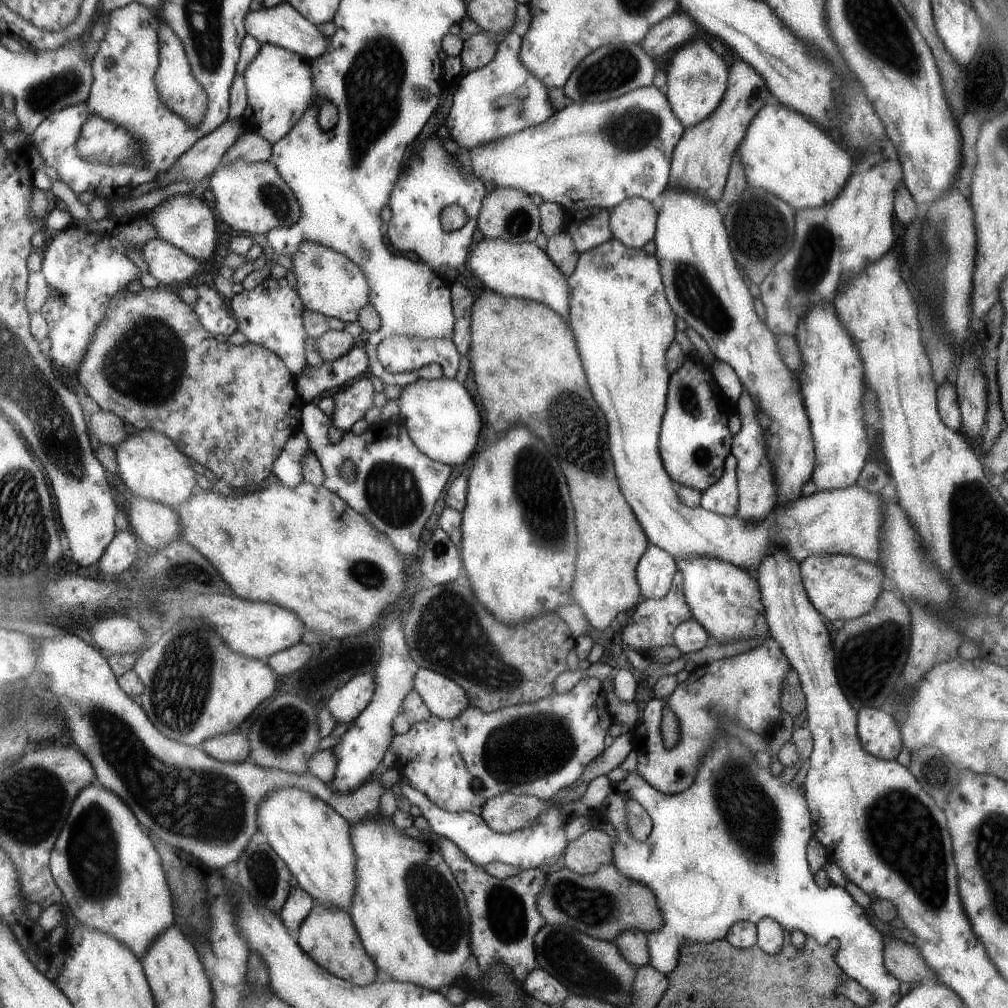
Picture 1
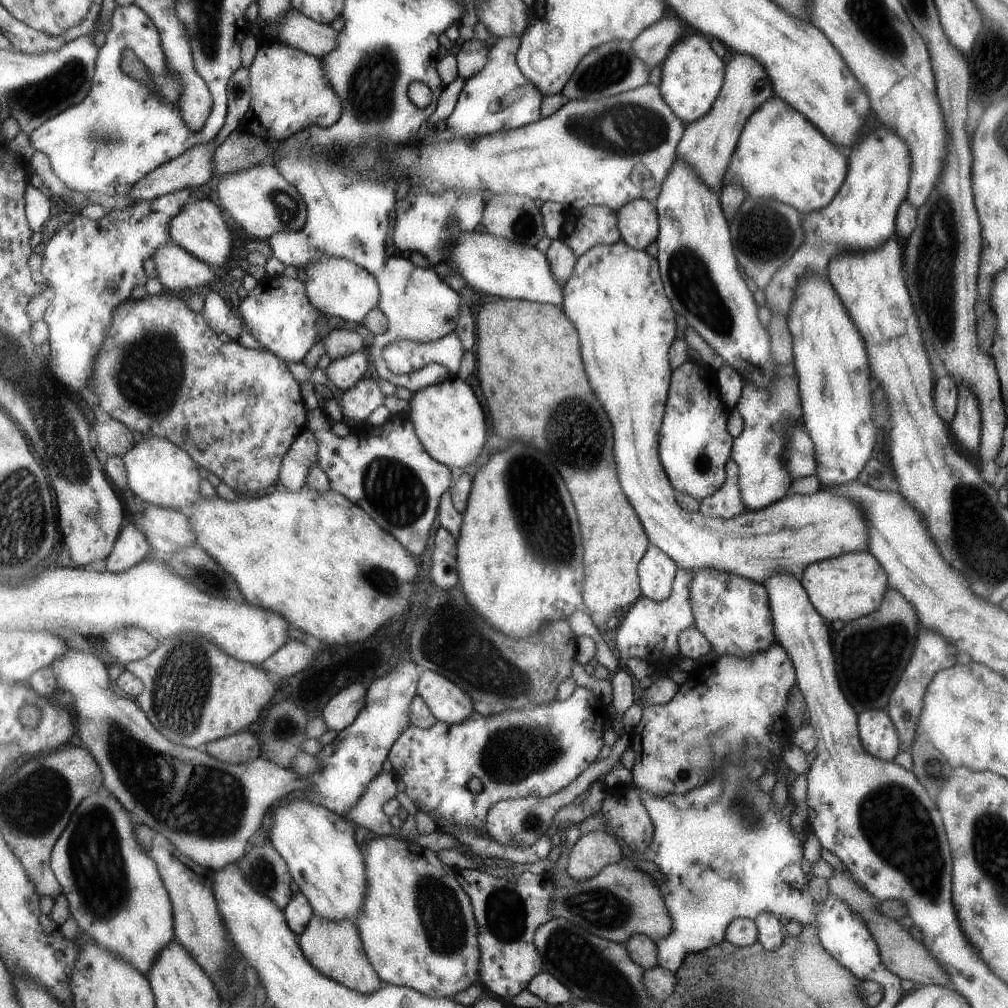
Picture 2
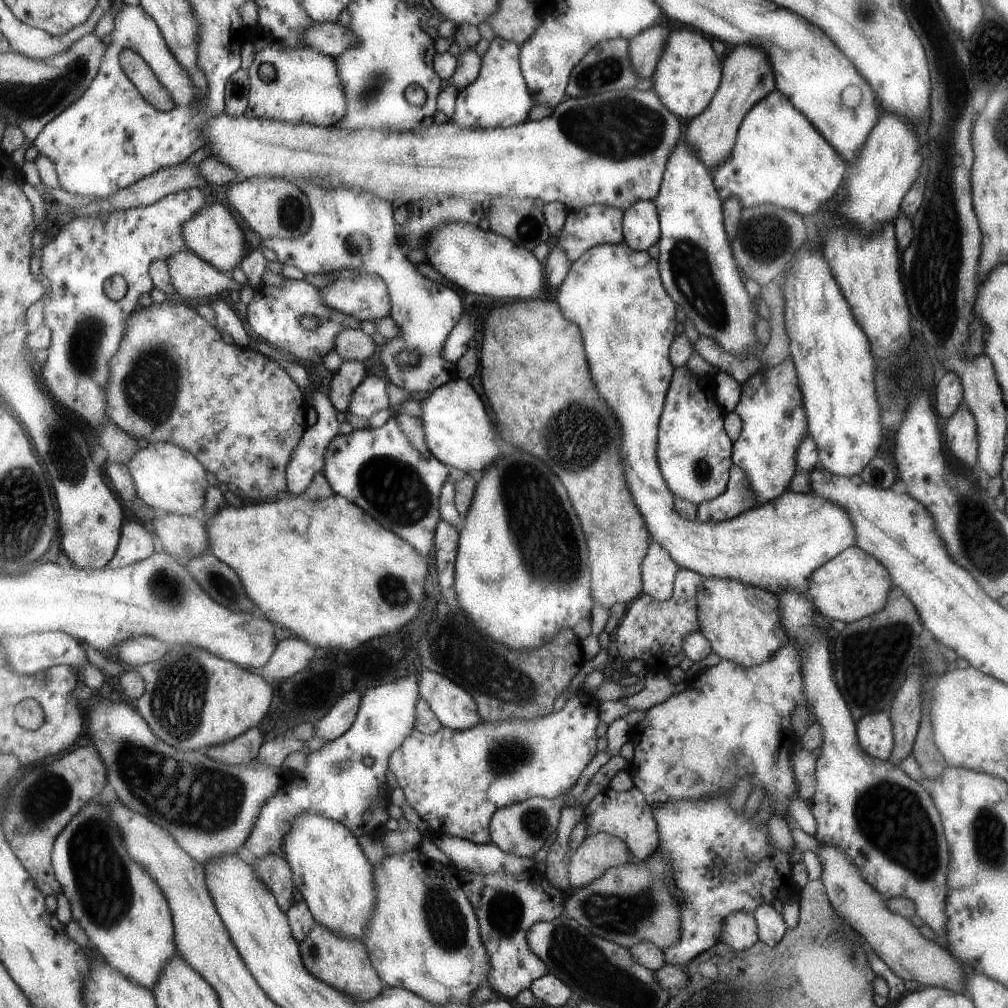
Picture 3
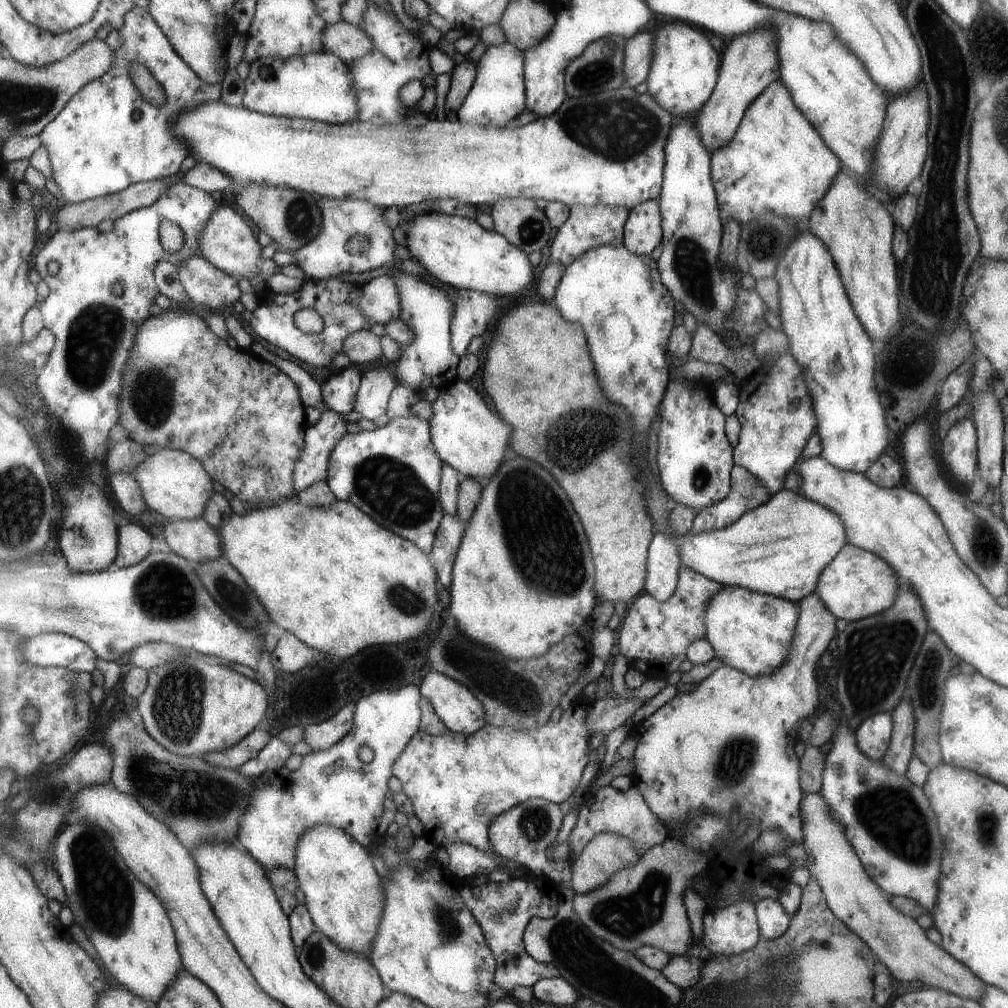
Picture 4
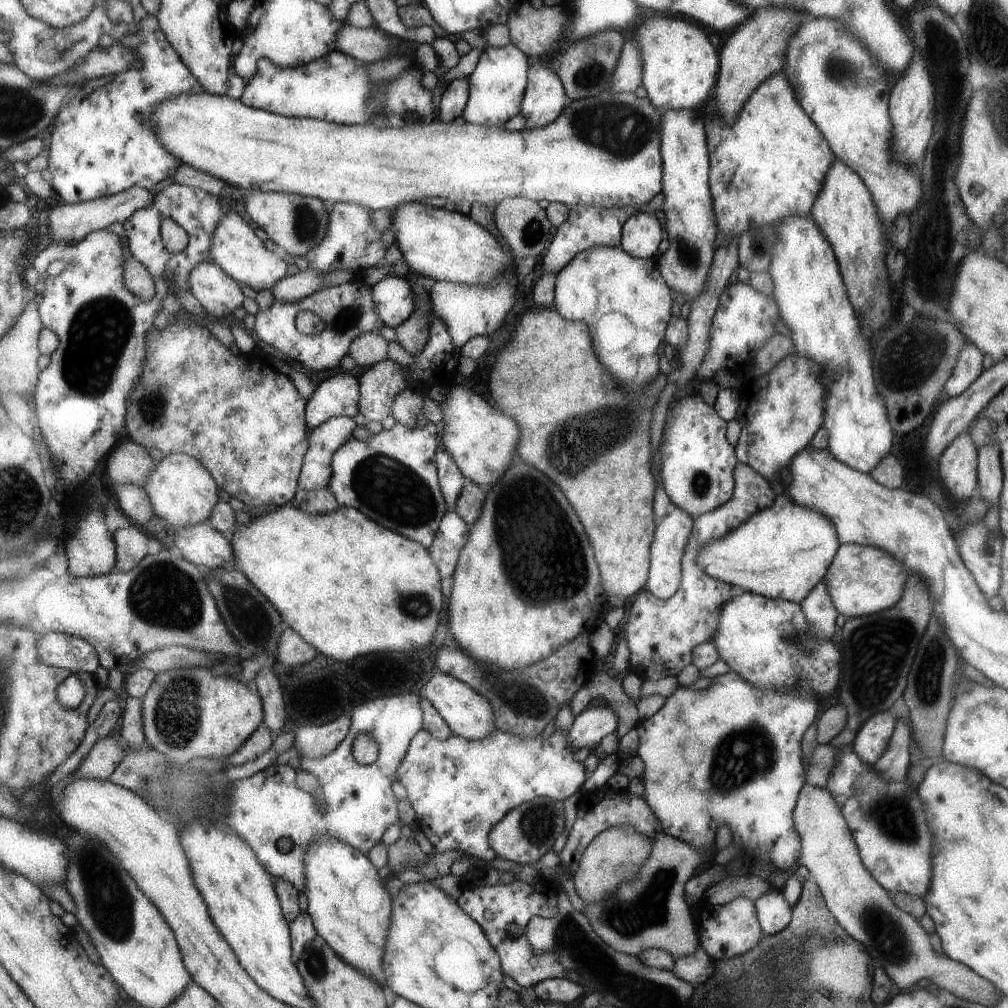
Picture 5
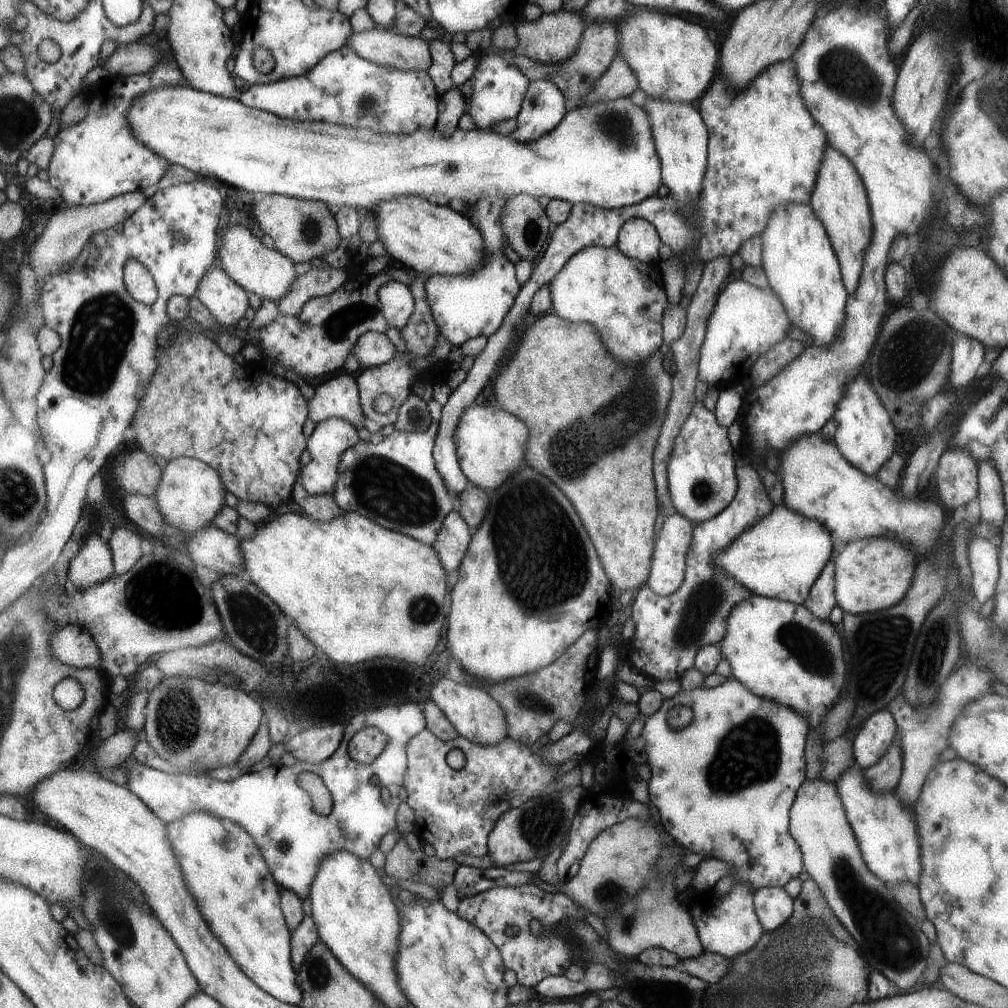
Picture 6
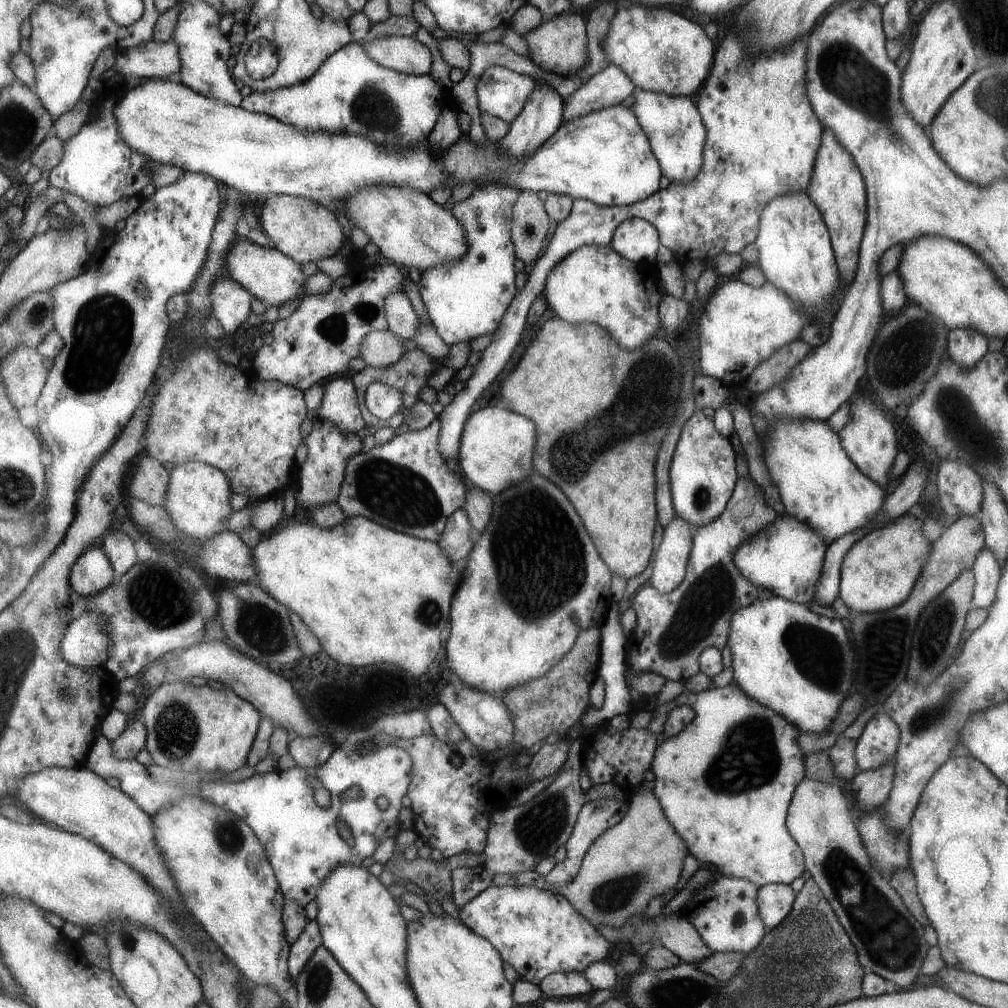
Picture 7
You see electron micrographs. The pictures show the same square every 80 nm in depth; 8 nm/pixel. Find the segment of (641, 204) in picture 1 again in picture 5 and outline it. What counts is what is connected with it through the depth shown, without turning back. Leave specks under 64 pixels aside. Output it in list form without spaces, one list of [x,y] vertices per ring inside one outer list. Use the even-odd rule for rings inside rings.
[[[657,193],[643,210],[631,215],[626,222],[621,246],[632,257],[638,259],[655,259],[657,244],[665,237],[663,226],[659,222],[657,212],[662,206],[663,193]]]

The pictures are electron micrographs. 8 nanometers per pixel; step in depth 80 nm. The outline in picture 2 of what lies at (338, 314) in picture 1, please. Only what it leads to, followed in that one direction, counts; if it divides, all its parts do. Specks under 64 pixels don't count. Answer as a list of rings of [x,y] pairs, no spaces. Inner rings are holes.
[[[323,256],[304,269],[308,297],[322,313],[363,324],[364,318],[374,308],[379,307],[382,290],[378,278],[371,271],[353,261]]]

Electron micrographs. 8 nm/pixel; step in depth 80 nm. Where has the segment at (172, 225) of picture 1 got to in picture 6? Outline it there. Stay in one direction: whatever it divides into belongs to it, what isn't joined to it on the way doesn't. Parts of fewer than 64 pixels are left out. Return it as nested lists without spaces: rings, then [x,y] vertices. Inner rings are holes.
[[[238,224],[221,231],[217,260],[217,264],[222,266],[227,274],[235,279],[235,282],[238,282],[246,291],[257,294],[261,300],[271,298],[278,302],[298,277],[292,258],[276,248],[265,246],[254,230]]]

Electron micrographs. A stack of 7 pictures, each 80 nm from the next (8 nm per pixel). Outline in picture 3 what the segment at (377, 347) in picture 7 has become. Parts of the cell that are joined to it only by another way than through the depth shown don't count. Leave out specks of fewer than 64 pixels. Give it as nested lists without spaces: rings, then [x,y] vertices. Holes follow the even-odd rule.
[[[347,329],[336,338],[335,351],[344,361],[360,360],[363,362],[375,354],[377,345],[369,334],[359,329]]]

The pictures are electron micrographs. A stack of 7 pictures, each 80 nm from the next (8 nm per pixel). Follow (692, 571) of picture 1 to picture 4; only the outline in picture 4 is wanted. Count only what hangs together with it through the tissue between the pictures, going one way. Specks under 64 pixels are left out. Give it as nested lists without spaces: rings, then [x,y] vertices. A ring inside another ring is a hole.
[[[723,586],[707,604],[705,639],[721,664],[757,676],[770,675],[786,662],[798,620],[796,603],[743,587]]]

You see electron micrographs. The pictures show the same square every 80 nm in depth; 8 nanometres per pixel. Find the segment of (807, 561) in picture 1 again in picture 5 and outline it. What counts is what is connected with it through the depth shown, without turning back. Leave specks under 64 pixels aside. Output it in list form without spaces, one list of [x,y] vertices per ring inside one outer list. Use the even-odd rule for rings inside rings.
[[[843,543],[838,546],[823,582],[836,611],[849,618],[889,609],[902,597],[907,575],[902,563],[887,551],[867,545]]]

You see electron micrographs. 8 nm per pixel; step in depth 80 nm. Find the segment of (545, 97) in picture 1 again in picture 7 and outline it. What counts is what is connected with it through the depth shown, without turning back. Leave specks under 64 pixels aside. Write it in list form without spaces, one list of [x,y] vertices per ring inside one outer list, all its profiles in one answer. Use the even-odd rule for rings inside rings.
[[[493,65],[487,67],[477,83],[482,112],[511,124],[523,112],[538,80],[530,74]]]

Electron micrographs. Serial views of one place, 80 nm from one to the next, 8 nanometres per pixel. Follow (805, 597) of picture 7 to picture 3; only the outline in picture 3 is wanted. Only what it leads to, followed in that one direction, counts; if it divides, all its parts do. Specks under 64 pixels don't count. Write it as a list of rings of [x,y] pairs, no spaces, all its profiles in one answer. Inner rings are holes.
[[[625,241],[618,245],[597,245],[587,250],[579,260],[576,260],[567,275],[567,278],[560,284],[556,292],[555,300],[561,307],[563,314],[581,326],[583,336],[585,336],[585,346],[587,346],[587,354],[589,354],[589,362],[591,362],[591,374],[595,378],[595,384],[599,386],[599,392],[603,394],[603,398],[609,402],[609,406],[613,408],[613,412],[617,414],[617,418],[623,424],[623,444],[622,463],[625,469],[626,481],[631,489],[631,498],[634,499],[635,506],[639,508],[639,512],[645,519],[646,529],[650,531],[651,538],[658,542],[665,550],[668,550],[670,557],[677,563],[679,569],[689,569],[704,577],[715,577],[716,579],[729,579],[732,581],[739,581],[751,586],[757,586],[773,593],[778,591],[797,591],[800,595],[806,594],[807,585],[810,582],[811,573],[814,572],[818,566],[824,562],[830,561],[836,554],[842,552],[847,547],[853,547],[857,544],[857,532],[854,530],[854,524],[849,518],[847,511],[844,511],[840,506],[835,503],[829,502],[826,499],[815,496],[812,492],[796,493],[790,491],[789,488],[779,496],[772,498],[770,501],[763,504],[757,504],[753,509],[746,510],[738,514],[737,517],[723,522],[702,522],[689,518],[679,516],[678,512],[674,509],[675,496],[669,490],[664,482],[664,478],[660,472],[657,459],[657,434],[658,422],[662,414],[662,406],[666,396],[666,390],[670,386],[670,380],[673,376],[673,364],[669,359],[669,348],[671,341],[674,340],[675,334],[675,303],[674,299],[663,290],[661,286],[661,275],[658,273],[658,261],[652,259],[647,251],[634,251],[631,250]]]

